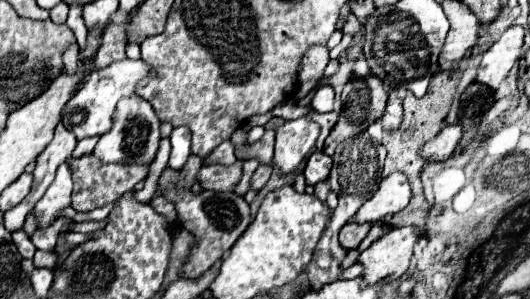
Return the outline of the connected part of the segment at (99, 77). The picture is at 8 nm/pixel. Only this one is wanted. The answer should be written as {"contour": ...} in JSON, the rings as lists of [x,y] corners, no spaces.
{"contour":[[[122,59],[112,63],[106,69],[94,69],[92,75],[88,77],[88,81],[84,83],[84,87],[66,103],[64,111],[62,111],[62,123],[66,129],[70,129],[76,139],[86,139],[86,137],[100,137],[104,133],[108,133],[108,129],[112,129],[114,125],[114,111],[116,105],[122,97],[130,97],[136,95],[136,87],[140,81],[148,79],[154,73],[154,67],[142,59]]]}

